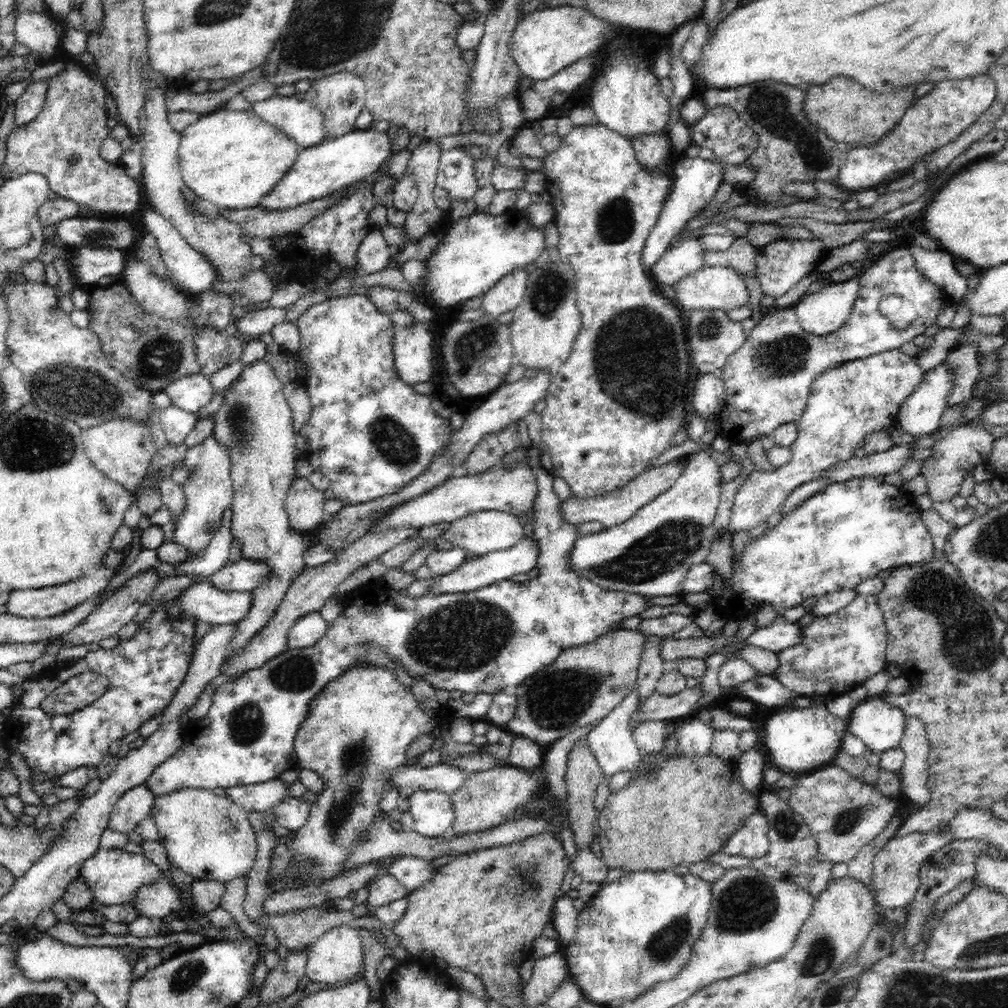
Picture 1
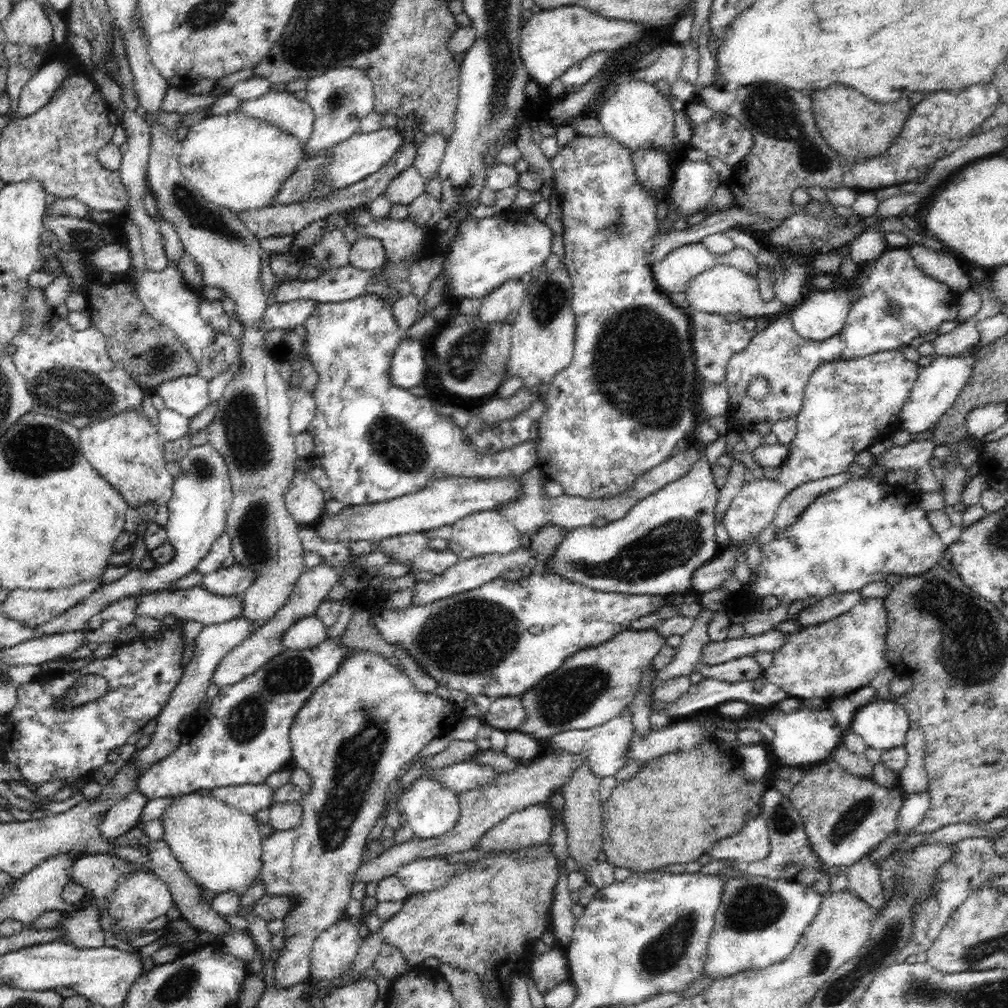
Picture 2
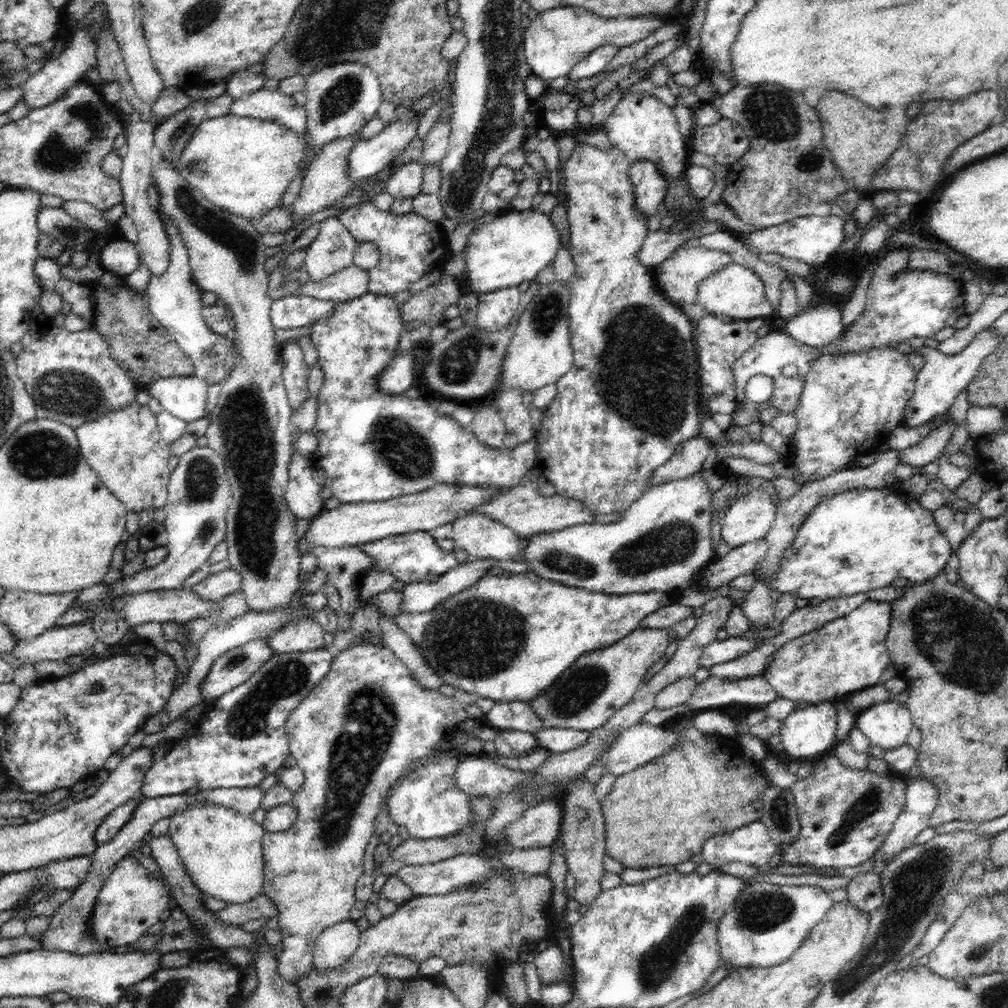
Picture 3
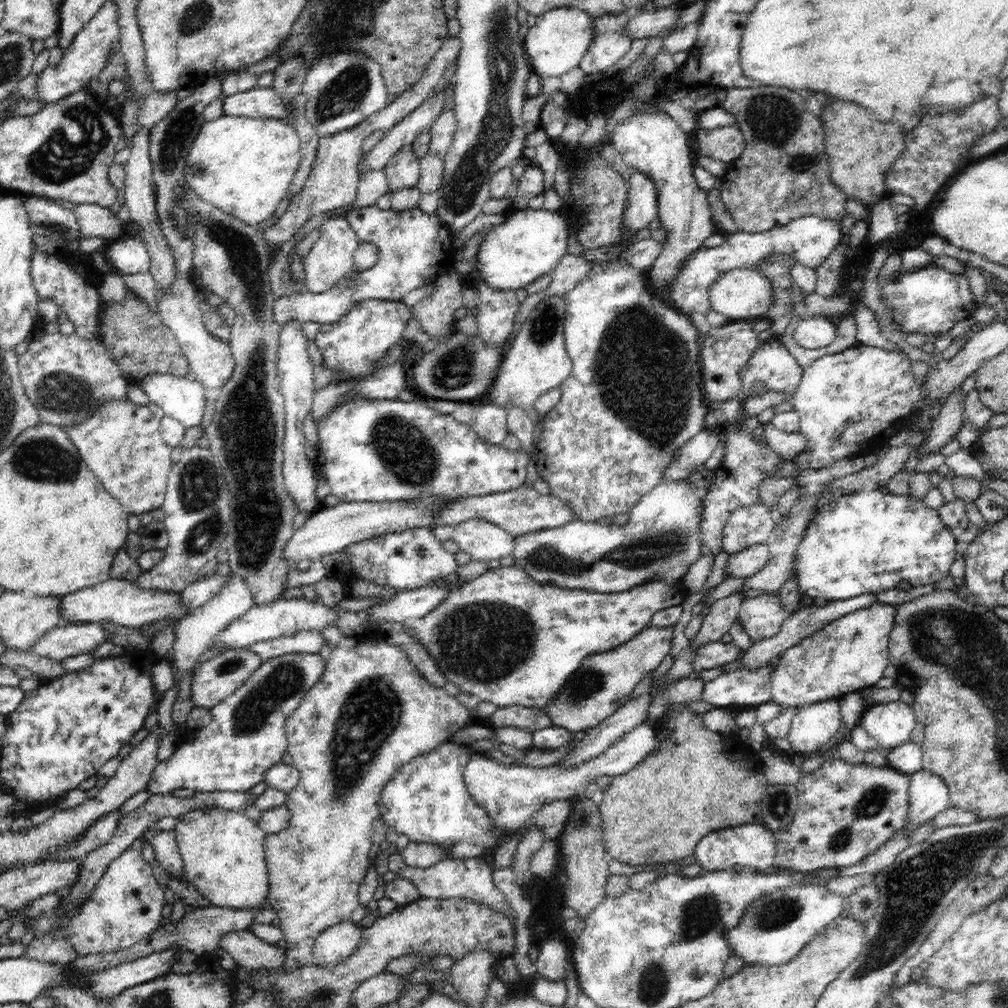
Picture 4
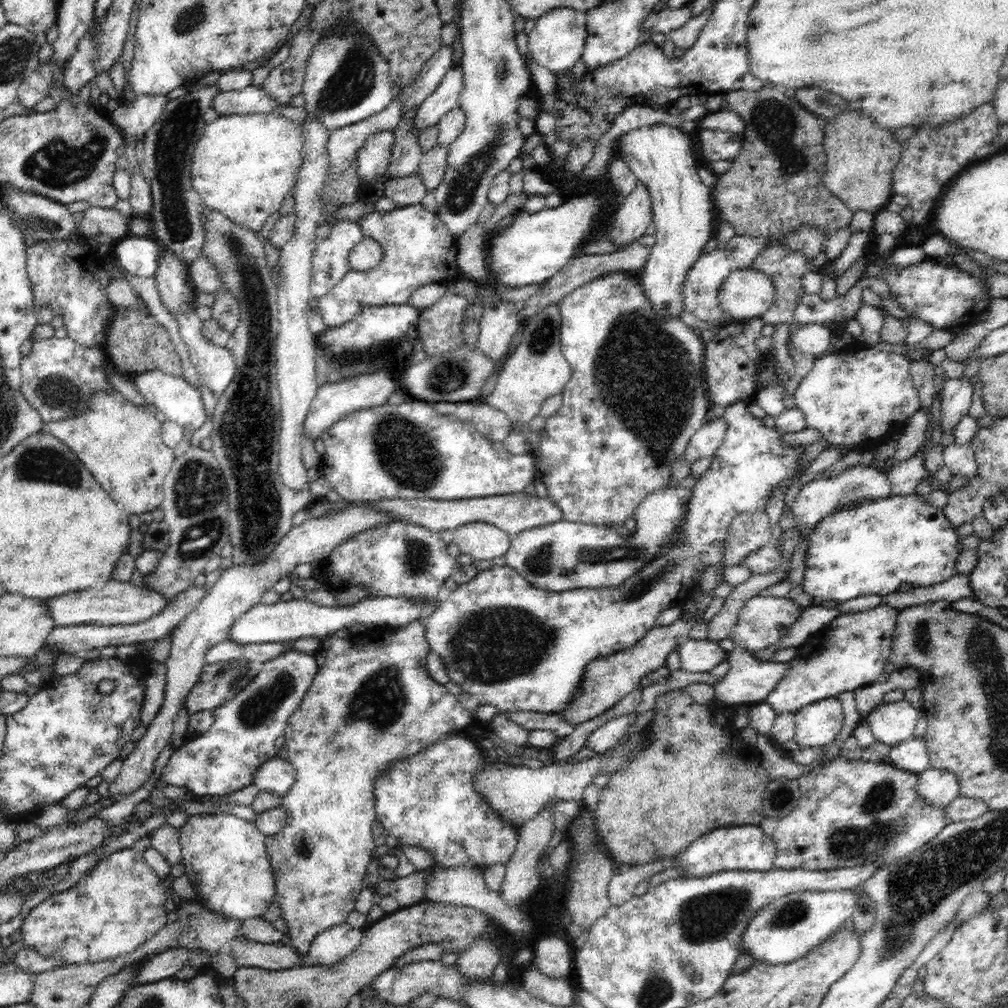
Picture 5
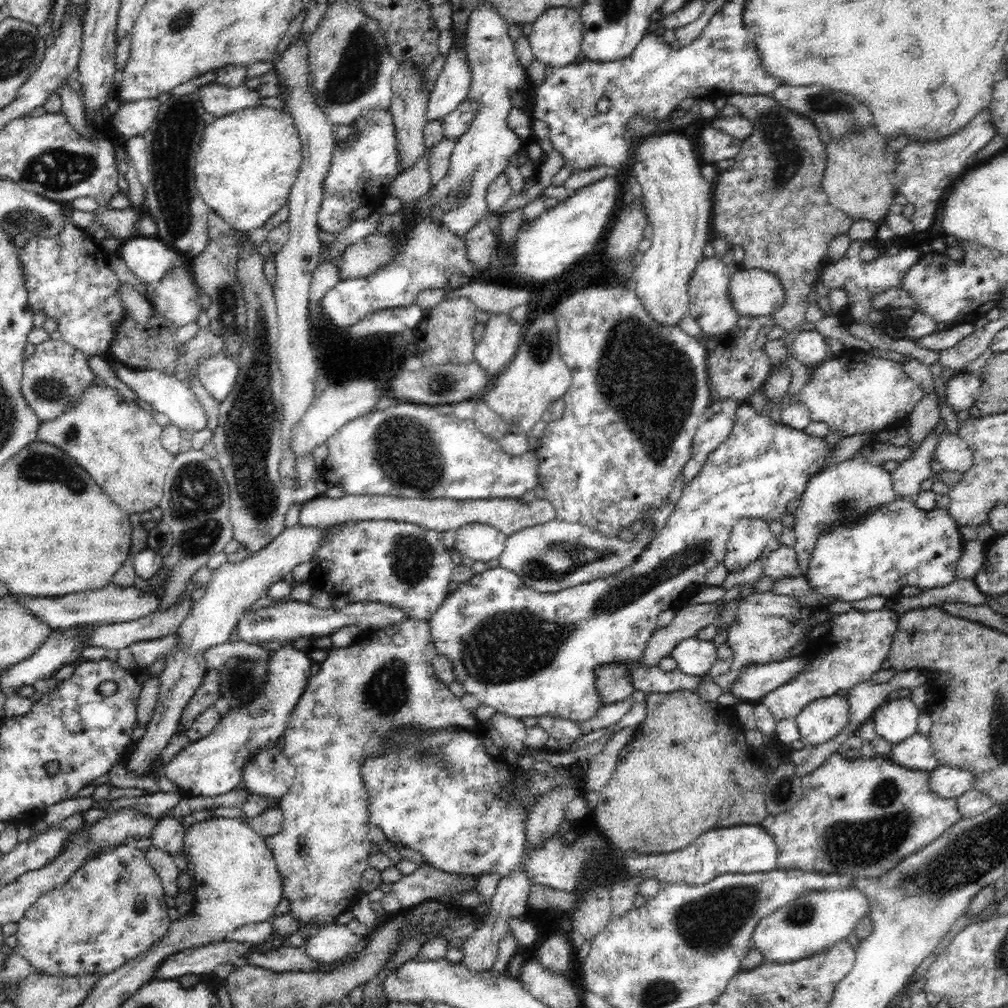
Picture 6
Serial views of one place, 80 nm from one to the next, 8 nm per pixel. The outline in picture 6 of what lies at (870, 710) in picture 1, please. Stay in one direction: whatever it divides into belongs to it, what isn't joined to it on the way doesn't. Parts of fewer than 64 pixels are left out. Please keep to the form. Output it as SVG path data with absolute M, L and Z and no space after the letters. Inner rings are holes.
M904 697L893 701L888 700L886 703L880 705L880 708L876 710L870 721L874 722L875 731L882 739L895 745L906 740L906 738L912 736L912 734L917 733L921 711L922 710L919 710L916 705L914 705L910 697Z

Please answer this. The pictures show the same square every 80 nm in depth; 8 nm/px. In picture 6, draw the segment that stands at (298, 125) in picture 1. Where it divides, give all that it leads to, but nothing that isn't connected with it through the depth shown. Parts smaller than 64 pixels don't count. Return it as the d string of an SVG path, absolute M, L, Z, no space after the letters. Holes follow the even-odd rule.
M213 82L202 86L198 90L198 97L205 112L216 117L262 105L262 97L245 84L229 87Z

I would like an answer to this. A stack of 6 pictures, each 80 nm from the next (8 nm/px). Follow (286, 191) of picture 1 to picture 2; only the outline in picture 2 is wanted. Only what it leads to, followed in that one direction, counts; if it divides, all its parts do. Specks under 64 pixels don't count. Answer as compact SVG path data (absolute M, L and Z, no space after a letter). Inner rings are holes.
M382 127L376 132L357 132L352 134L348 140L338 142L338 144L318 152L316 156L307 158L303 154L296 172L284 182L284 186L276 194L274 204L289 205L300 203L306 195L309 195L309 192L313 189L313 184L320 179L322 179L324 185L330 185L332 190L338 190L355 182L360 182L360 180L380 170L400 150L400 146L404 143L404 131L400 131L396 127Z

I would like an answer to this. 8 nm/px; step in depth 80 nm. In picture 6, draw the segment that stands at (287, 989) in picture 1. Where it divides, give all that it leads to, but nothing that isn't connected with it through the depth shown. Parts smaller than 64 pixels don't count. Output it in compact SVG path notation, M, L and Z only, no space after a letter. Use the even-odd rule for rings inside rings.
M406 619L401 623L391 624L390 626L368 631L366 635L363 635L358 642L352 644L352 646L346 646L346 648L331 648L328 650L326 659L321 662L320 669L317 674L311 676L307 680L305 691L298 699L298 702L293 706L292 712L287 716L287 726L284 732L284 754L290 759L290 762L296 769L296 777L294 779L291 790L279 800L278 809L283 813L284 822L280 832L273 836L265 838L265 844L271 851L273 858L278 863L278 871L280 871L280 877L282 877L282 898L286 898L291 903L288 914L298 920L300 923L300 929L313 923L324 924L326 926L332 926L336 924L339 916L352 909L352 904L360 894L360 879L365 874L367 868L369 868L369 858L373 855L372 843L373 840L370 837L370 803L368 803L368 793L366 793L366 785L362 780L362 773L360 773L361 764L368 754L380 754L380 750L384 748L384 738L388 738L388 734L392 732L392 728L402 728L402 730L410 727L424 727L426 731L444 730L444 729L466 729L477 731L480 723L472 710L466 709L461 702L461 698L455 696L448 685L444 684L434 674L432 668L432 658L438 655L436 647L434 647L434 641L430 634L430 625L426 620L414 620Z

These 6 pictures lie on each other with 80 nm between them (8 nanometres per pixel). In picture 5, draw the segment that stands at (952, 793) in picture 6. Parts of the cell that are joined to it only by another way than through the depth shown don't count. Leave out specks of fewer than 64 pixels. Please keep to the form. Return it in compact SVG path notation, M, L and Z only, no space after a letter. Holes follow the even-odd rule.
M930 767L919 774L917 792L927 806L945 808L960 795L960 782L953 772Z

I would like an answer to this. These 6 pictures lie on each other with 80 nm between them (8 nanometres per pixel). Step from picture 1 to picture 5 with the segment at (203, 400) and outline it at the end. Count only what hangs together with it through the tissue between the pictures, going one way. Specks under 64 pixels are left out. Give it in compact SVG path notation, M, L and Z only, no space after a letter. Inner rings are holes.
M150 370L146 373L125 377L134 383L138 392L140 392L144 400L146 400L147 405L152 404L152 406L156 406L158 410L161 410L167 415L170 421L178 423L183 429L194 432L204 424L207 417L200 392L196 387L190 386L184 377L174 377L164 374L164 372L160 370Z

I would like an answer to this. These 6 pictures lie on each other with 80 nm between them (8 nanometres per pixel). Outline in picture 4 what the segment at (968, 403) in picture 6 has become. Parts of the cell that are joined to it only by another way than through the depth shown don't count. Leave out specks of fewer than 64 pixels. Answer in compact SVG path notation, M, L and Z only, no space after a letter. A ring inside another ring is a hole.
M962 385L957 386L940 408L938 417L932 422L930 436L924 440L924 445L916 451L916 456L926 456L931 452L939 454L940 449L955 438L959 429L966 422L965 402L967 397L962 395Z

